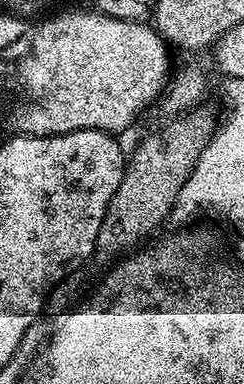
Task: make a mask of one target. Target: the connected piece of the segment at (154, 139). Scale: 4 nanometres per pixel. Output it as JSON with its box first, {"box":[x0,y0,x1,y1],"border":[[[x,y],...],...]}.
{"box":[95,108,219,267],"border":[[[194,108],[188,114],[166,121],[169,123],[162,130],[147,135],[134,148],[133,154],[131,150],[125,164],[123,180],[115,196],[111,196],[111,204],[107,204],[105,219],[99,228],[95,251],[95,262],[99,265],[108,267],[136,251],[142,243],[149,240],[144,238],[151,237],[161,221],[169,213],[174,213],[183,184],[187,184],[203,148],[207,148],[219,125],[218,119],[213,119],[212,112],[205,109]]]}

